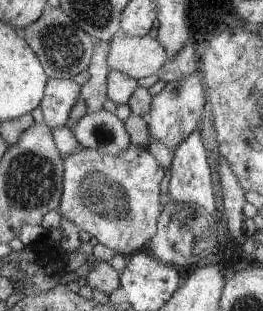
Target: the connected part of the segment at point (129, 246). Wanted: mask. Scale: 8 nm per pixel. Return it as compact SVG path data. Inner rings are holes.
M133 143L121 156L101 154L81 146L75 154L63 159L63 166L63 188L57 208L60 216L73 222L80 230L85 230L93 239L117 254L127 256L146 250L148 242L160 229L158 219L161 214L161 180L165 171L159 160L146 148L135 146Z

